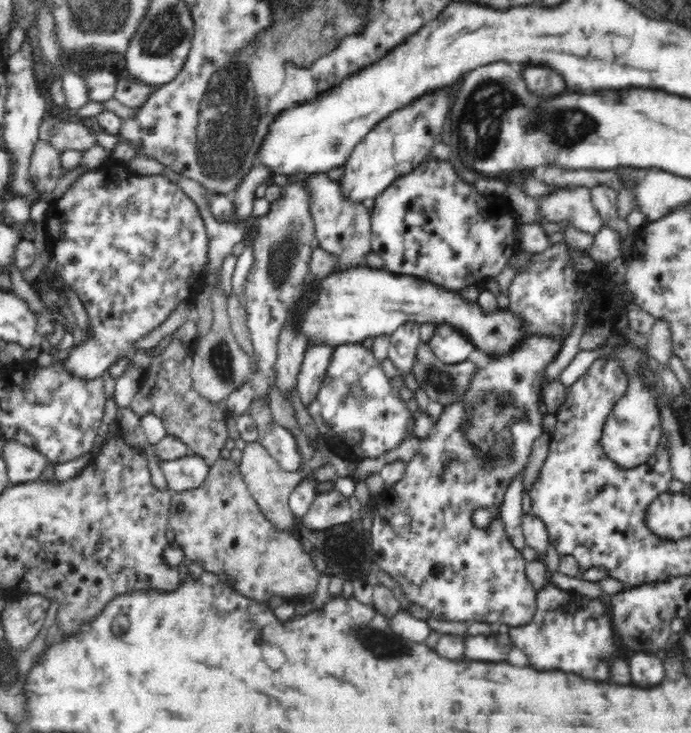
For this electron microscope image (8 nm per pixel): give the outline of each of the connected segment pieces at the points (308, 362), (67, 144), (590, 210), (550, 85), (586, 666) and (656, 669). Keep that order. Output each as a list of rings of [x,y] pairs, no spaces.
[[[312,341],[307,344],[305,355],[298,372],[298,398],[306,407],[314,400],[324,380],[327,368],[336,350],[326,341]]]
[[[48,116],[43,119],[39,126],[39,138],[47,140],[59,151],[78,150],[84,152],[92,148],[97,142],[93,131],[82,124],[67,121],[58,116]]]
[[[588,186],[560,187],[537,200],[541,223],[566,220],[570,226],[590,235],[606,226],[592,204]]]
[[[527,63],[523,66],[523,78],[527,88],[542,97],[555,95],[560,91],[566,91],[562,74],[554,70],[552,66],[538,63]]]
[[[547,583],[537,592],[534,616],[524,625],[510,627],[508,638],[522,650],[530,666],[538,670],[562,670],[576,672],[592,680],[608,680],[610,663],[608,657],[616,653],[615,629],[612,626],[608,605],[599,599],[565,591]]]
[[[640,652],[630,658],[629,669],[631,682],[640,687],[655,687],[666,676],[662,659],[653,653]]]

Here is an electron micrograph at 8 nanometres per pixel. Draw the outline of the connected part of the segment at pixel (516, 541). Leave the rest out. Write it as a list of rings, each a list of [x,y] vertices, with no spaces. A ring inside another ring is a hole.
[[[523,472],[516,474],[516,479],[508,486],[504,500],[498,510],[499,516],[504,521],[505,531],[512,545],[522,552],[526,546],[525,536],[522,530],[522,495],[523,495]]]

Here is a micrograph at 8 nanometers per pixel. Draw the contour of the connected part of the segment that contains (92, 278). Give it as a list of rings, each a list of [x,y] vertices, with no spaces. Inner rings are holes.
[[[120,164],[120,169],[116,171],[116,174],[114,172],[106,174],[106,172],[98,172],[96,169],[86,170],[82,176],[75,178],[74,184],[56,202],[57,212],[60,212],[60,217],[57,218],[61,222],[66,222],[62,226],[61,231],[68,232],[68,234],[60,234],[60,238],[54,242],[54,250],[52,250],[51,256],[56,264],[59,276],[78,295],[82,303],[84,303],[84,307],[88,311],[88,319],[90,319],[90,328],[86,332],[87,339],[75,347],[72,346],[69,357],[62,361],[62,363],[68,369],[70,375],[76,375],[76,377],[82,377],[84,379],[102,377],[104,370],[109,370],[110,365],[115,360],[118,360],[118,358],[135,356],[136,350],[133,344],[139,338],[142,338],[142,336],[146,336],[151,330],[160,327],[169,318],[170,313],[178,308],[181,302],[193,301],[196,294],[205,284],[206,266],[209,260],[209,235],[197,204],[166,175],[138,175],[135,172],[134,176],[130,176],[130,170],[122,166]]]

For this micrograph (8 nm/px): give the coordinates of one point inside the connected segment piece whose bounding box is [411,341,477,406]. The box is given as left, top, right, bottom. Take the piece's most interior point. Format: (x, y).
(445, 383)

